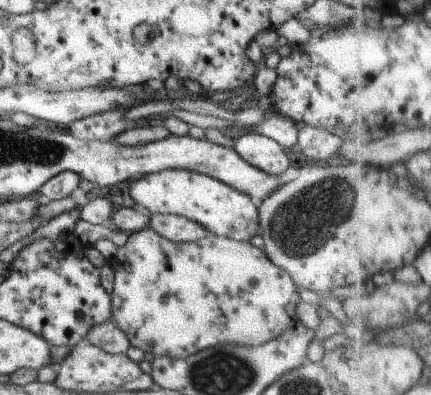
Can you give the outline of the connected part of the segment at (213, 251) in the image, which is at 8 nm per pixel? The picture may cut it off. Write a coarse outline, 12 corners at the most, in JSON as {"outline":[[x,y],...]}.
{"outline":[[146,226],[106,261],[132,347],[188,357],[298,323],[248,240]]}

